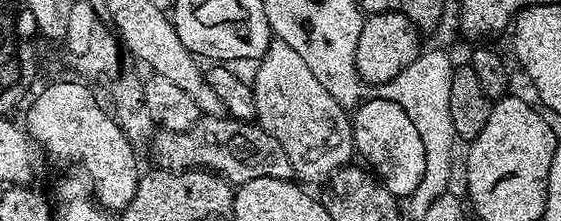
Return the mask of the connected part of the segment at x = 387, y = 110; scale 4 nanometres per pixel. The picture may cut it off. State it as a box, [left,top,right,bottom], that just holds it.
[352,96,425,200]

